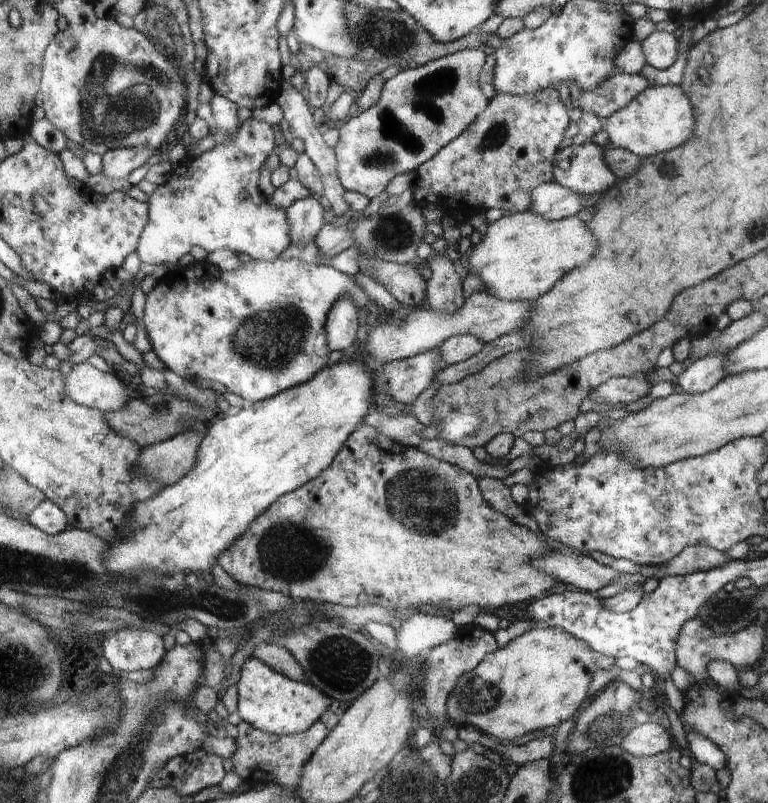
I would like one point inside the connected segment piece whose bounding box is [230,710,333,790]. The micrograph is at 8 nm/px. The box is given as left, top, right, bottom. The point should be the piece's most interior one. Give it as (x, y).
(263, 758)

